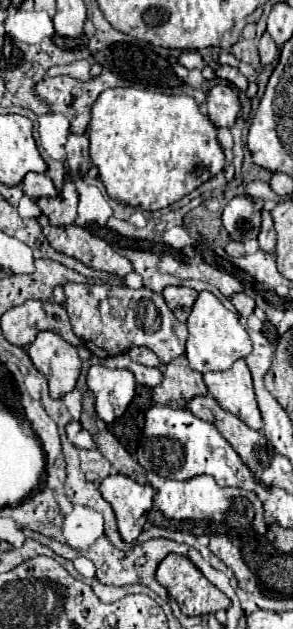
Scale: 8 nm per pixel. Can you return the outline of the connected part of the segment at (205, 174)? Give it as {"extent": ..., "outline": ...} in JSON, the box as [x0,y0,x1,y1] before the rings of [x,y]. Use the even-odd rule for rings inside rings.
{"extent":[87,85,225,212],"outline":[[[135,85],[103,90],[91,104],[91,120],[87,126],[91,162],[97,166],[107,194],[121,204],[149,212],[171,206],[225,168],[225,156],[215,132],[215,126],[201,114],[191,96],[167,96],[160,91]]]}

